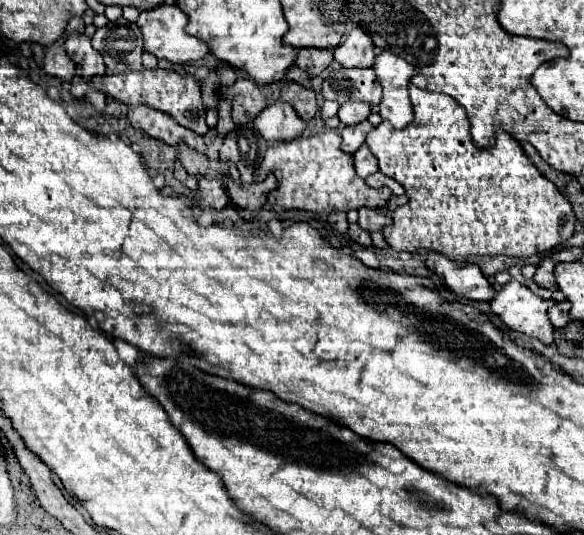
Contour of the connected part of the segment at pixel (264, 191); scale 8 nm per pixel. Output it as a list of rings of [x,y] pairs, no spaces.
[[[269,175],[263,183],[251,183],[251,185],[239,185],[239,183],[223,179],[223,185],[229,193],[233,207],[247,209],[247,211],[259,211],[265,205],[269,191],[277,189],[277,179]]]

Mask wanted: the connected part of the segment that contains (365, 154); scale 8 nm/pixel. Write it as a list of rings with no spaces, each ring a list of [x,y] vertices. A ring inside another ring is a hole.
[[[363,145],[363,147],[353,155],[353,159],[355,159],[355,171],[357,171],[357,175],[359,175],[361,179],[365,179],[365,177],[369,177],[371,173],[377,173],[377,171],[379,171],[377,159],[375,159],[375,155],[369,151],[367,145]]]

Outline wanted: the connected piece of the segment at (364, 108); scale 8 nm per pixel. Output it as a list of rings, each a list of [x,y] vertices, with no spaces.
[[[345,103],[339,109],[339,119],[343,125],[357,125],[361,121],[365,121],[371,113],[371,105],[365,103]]]

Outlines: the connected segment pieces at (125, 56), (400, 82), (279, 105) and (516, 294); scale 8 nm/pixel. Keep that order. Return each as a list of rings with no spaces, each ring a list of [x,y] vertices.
[[[123,17],[111,21],[107,27],[97,29],[91,43],[93,49],[103,55],[107,73],[129,73],[131,69],[143,69],[141,31]]]
[[[383,51],[375,59],[375,73],[383,85],[383,101],[379,105],[379,115],[391,121],[395,129],[403,129],[413,121],[413,107],[407,93],[411,77],[417,75],[417,67],[407,63],[389,51]]]
[[[277,101],[259,113],[255,127],[267,141],[289,141],[305,131],[305,121],[297,117],[289,103]]]
[[[517,281],[495,285],[495,297],[491,299],[493,313],[497,313],[507,327],[537,337],[545,345],[553,343],[555,331],[547,315],[549,307],[553,307],[553,301],[545,301]]]

